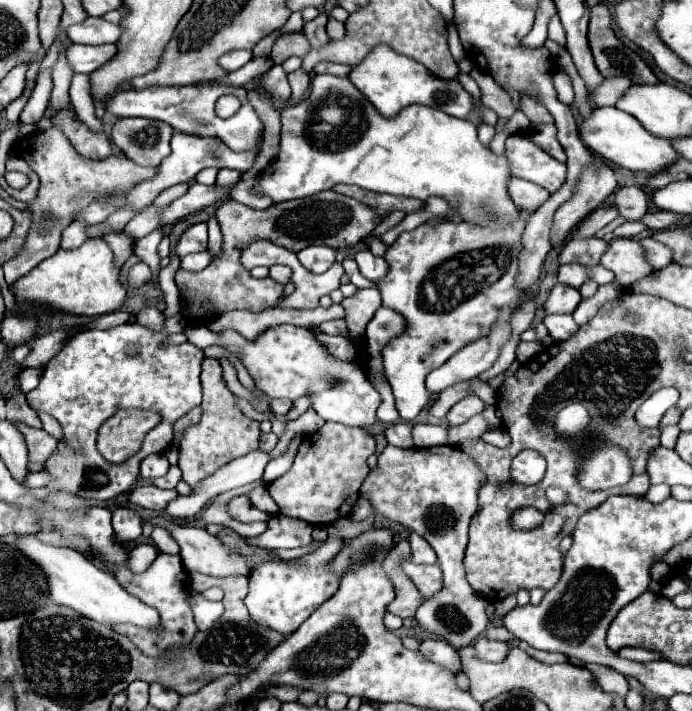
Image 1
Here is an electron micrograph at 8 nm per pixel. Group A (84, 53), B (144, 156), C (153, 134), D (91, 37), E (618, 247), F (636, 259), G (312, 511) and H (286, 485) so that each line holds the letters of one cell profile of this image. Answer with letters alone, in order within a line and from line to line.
A
B C
D
E F
G H

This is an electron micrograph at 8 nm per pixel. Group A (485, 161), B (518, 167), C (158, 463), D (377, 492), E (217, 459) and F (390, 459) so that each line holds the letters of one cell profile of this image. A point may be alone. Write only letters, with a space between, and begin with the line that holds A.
A
B
C
D F
E

